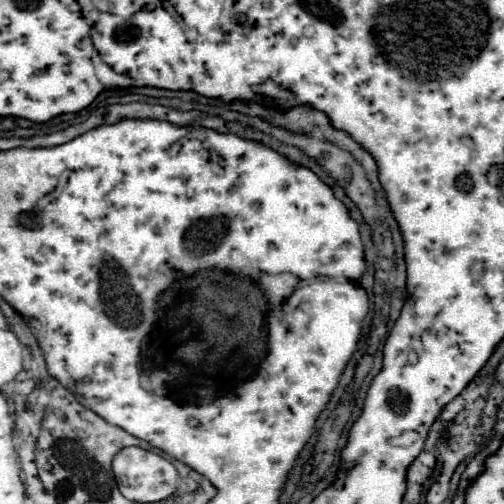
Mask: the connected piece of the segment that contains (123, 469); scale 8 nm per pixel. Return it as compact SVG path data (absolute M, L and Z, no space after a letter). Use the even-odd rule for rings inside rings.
M128 446L122 448L114 460L112 460L112 472L116 478L116 484L122 492L122 496L126 496L128 500L134 502L158 502L168 498L174 490L176 490L176 482L178 482L178 472L174 468L174 464L166 458L162 458L156 452L150 450L142 450L138 446Z

